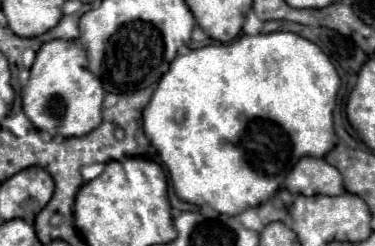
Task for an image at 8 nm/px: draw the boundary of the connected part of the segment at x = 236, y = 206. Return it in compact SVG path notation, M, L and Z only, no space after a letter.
M272 32L272 34L256 34L256 36L240 36L234 42L218 44L218 46L204 46L204 48L186 49L180 51L176 60L172 60L170 70L162 76L158 88L152 94L150 104L144 108L144 134L152 142L152 146L158 150L162 162L166 164L174 192L180 200L196 204L196 206L210 206L212 210L228 216L236 216L246 208L258 206L260 202L268 200L284 182L290 168L300 160L302 156L320 156L324 158L328 150L336 144L336 134L332 126L332 110L336 104L336 94L340 88L340 76L328 56L310 40L292 34L292 32Z

